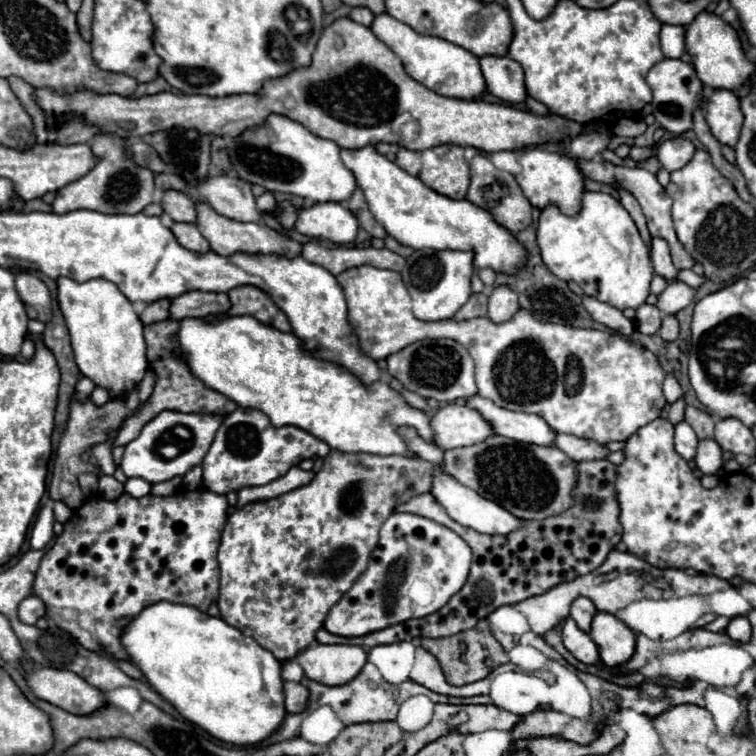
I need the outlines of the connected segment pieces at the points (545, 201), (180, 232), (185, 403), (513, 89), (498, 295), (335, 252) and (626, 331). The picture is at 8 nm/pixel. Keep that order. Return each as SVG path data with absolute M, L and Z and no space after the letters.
M527 148L519 152L517 160L521 164L521 172L515 174L515 180L521 186L525 198L535 208L541 210L549 204L557 204L569 216L577 212L577 208L581 206L581 192L585 192L585 186L583 186L583 176L573 158L563 156L563 154L545 152L541 148Z
M173 222L171 232L175 234L175 238L179 240L181 246L185 246L193 252L207 252L209 250L207 240L201 236L201 232L197 230L197 226L193 222Z
M165 320L165 322L157 322L157 324L149 324L145 326L145 342L147 342L147 358L149 358L149 366L151 370L155 372L157 376L157 382L155 382L155 390L149 398L149 402L139 410L135 412L135 416L131 416L123 428L119 430L117 438L113 440L113 446L125 446L129 444L131 440L137 438L137 434L141 432L141 428L153 420L159 412L163 410L177 410L177 412L197 412L197 414L221 414L221 416L227 416L231 414L237 404L229 398L225 398L223 394L215 392L215 390L209 390L203 382L199 382L191 372L189 368L185 366L185 362L173 354L173 348L175 348L175 332L179 328L179 322L177 320Z
M481 56L479 64L481 64L481 72L485 76L487 90L493 96L497 96L509 104L517 104L517 102L525 100L527 90L525 90L525 82L523 82L521 64L517 64L515 60L511 60L507 56Z
M495 286L489 294L489 318L493 322L505 322L517 312L517 294L509 286Z
M307 242L301 248L301 256L311 262L311 264L319 264L325 270L329 270L331 274L341 274L347 268L355 268L355 266L375 266L375 268L389 268L395 272L401 272L405 268L405 258L387 250L387 248L345 248L345 246L337 246L337 248L323 248L315 242Z
M583 296L583 306L591 314L591 318L597 320L599 324L603 324L603 326L607 326L611 330L617 330L623 336L631 336L635 326L617 308L609 306L609 304L603 304L603 302L599 302L599 300L591 298L591 296Z

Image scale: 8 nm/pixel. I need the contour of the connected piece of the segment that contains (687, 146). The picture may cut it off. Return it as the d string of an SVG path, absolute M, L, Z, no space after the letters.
M681 136L665 140L657 146L657 158L661 166L669 172L683 168L693 158L693 152L695 152L695 146L687 138L681 138Z

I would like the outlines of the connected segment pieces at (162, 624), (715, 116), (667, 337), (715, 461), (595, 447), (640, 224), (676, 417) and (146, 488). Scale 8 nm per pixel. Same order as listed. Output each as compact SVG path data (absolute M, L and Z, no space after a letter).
M155 602L145 606L135 618L129 620L119 636L119 642L129 660L141 670L147 684L163 700L167 700L183 718L201 726L223 742L237 746L257 744L275 732L287 714L285 706L281 704L283 678L279 660L221 618L213 618L187 604Z
M713 90L705 102L705 120L711 128L711 134L721 144L737 144L737 136L741 132L741 108L735 92Z
M665 316L663 318L663 324L659 328L659 334L665 342L671 342L671 340L677 340L679 336L679 322L675 316Z
M699 440L695 462L703 474L717 474L723 466L721 446L715 440Z
M557 434L555 436L555 446L565 452L571 460L579 462L579 460L599 460L599 458L607 458L609 450L593 440L583 440L571 434Z
M619 190L619 196L621 196L623 208L625 208L625 210L631 214L631 218L635 220L635 224L637 224L637 228L639 228L639 232L641 232L641 238L643 238L645 244L651 248L651 234L649 234L649 230L647 230L645 216L643 216L643 212L641 212L641 206L639 206L637 200L635 200L629 192L625 192L625 190Z
M685 396L671 404L671 408L669 408L669 412L667 412L667 418L669 418L673 424L679 424L679 422L683 420L683 414L685 414Z
M129 478L125 482L125 492L129 496L133 496L133 498L143 498L143 496L147 496L151 492L151 484L141 480L141 478Z

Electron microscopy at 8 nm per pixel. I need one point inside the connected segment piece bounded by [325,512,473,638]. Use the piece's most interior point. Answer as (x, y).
(417, 565)

